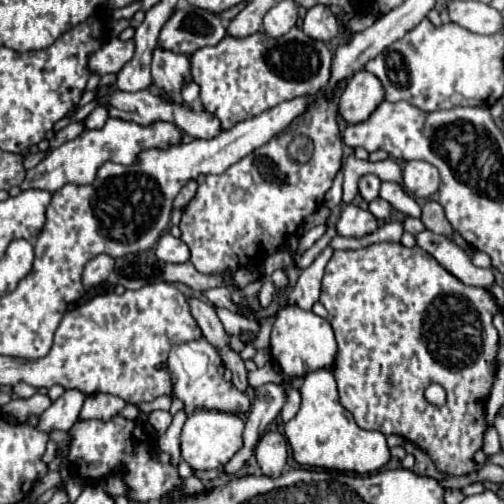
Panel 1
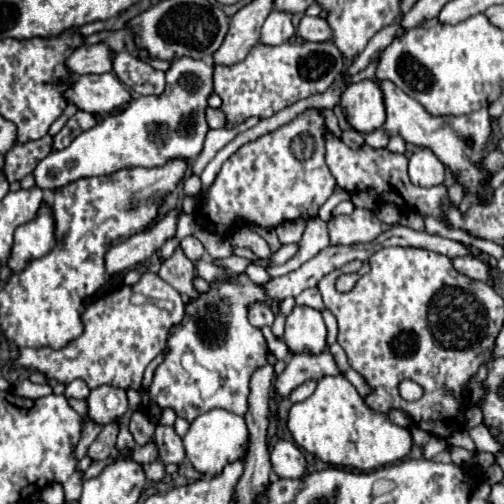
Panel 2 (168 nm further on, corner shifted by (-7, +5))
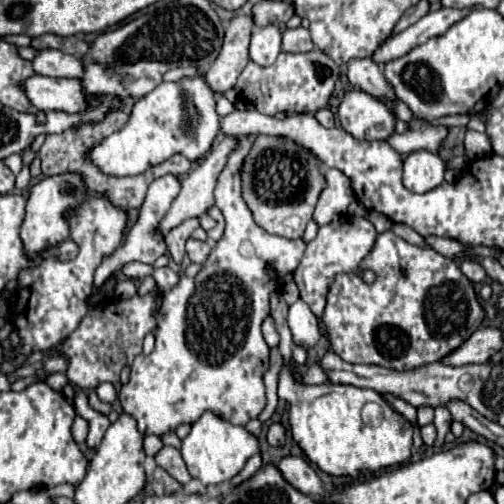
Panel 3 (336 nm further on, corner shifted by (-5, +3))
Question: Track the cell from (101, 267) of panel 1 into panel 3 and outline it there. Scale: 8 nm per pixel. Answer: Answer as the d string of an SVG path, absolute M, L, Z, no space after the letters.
M226 136L218 142L212 152L202 160L198 168L194 168L186 180L182 182L182 190L178 198L172 202L170 212L160 222L160 232L168 234L178 222L194 216L202 216L214 204L214 182L226 164L226 154L234 148L234 140Z

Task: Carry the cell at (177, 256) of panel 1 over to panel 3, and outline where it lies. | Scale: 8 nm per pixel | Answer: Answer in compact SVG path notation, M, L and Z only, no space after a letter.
M190 238L190 240L186 242L186 252L188 252L190 262L204 264L206 258L208 258L208 254L210 254L210 244L208 244L208 242L202 242L202 240Z

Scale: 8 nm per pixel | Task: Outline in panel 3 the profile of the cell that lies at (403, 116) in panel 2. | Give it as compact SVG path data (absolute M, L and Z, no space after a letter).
M352 58L346 62L346 76L350 84L362 88L364 92L372 94L374 98L386 102L396 98L394 90L386 86L386 78L382 78L382 68L374 64L370 58Z

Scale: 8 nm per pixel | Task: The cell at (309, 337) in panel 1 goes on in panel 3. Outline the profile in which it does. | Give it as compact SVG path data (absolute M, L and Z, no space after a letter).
M298 300L290 306L288 326L292 332L294 344L304 346L304 348L312 348L322 336L320 328L318 328L318 318L312 314L312 310L302 300Z

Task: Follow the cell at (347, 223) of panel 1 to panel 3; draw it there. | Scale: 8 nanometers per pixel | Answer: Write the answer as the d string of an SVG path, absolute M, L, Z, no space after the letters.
M350 218L348 222L342 222L340 226L332 222L318 228L316 238L306 246L300 266L294 272L294 280L300 288L300 298L310 306L310 310L316 316L320 316L326 306L326 296L334 282L334 276L344 272L356 272L360 260L372 250L376 236L378 234L374 226L366 218Z

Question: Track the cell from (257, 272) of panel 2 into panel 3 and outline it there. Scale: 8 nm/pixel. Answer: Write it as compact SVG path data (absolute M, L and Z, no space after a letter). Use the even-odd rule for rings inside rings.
M274 294L270 304L272 304L270 316L276 320L276 328L280 334L278 348L284 358L284 366L278 374L278 398L284 398L290 404L292 438L306 454L306 458L330 476L348 476L348 478L358 478L366 472L374 474L382 468L408 462L412 450L412 424L404 416L400 416L378 392L332 382L312 386L294 378L290 364L292 334L286 324L288 304L280 294ZM366 402L380 402L380 406L384 408L384 420L374 428L368 428L360 418L360 410Z

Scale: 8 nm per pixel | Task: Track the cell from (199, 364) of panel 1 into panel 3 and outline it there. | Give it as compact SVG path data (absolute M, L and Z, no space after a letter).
M234 136L234 140L238 144L228 154L228 162L214 188L214 202L222 210L226 222L224 234L214 244L208 260L194 278L180 276L180 282L162 294L160 312L156 316L156 346L148 356L140 354L134 358L130 366L130 380L120 388L118 394L122 408L128 414L134 414L142 434L170 434L184 422L196 422L206 410L212 410L230 424L244 426L266 406L262 376L268 370L270 348L262 338L260 326L270 314L270 294L282 290L284 276L296 270L306 244L300 238L288 240L282 236L272 236L254 222L238 190L240 166L244 156L250 152L250 138Z

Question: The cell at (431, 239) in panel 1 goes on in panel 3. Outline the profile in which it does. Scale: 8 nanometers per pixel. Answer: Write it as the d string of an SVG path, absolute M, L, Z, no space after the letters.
M464 260L460 262L460 270L466 274L466 278L470 278L472 282L486 282L488 280L488 274L484 272L484 268L474 262L474 260Z

